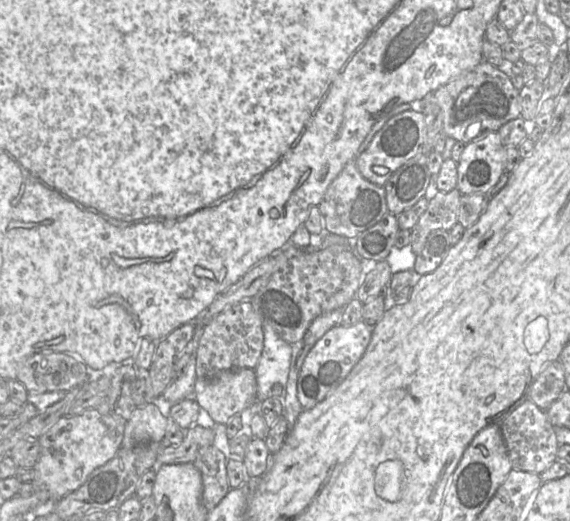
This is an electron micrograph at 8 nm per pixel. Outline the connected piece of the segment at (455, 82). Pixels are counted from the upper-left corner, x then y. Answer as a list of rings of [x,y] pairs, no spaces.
[[[486,60],[439,87],[432,96],[442,114],[443,134],[464,144],[476,140],[466,134],[473,123],[481,124],[482,135],[496,132],[507,122],[520,117],[519,90],[503,70]]]

